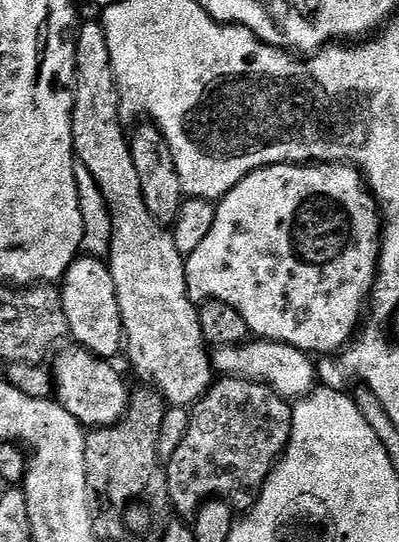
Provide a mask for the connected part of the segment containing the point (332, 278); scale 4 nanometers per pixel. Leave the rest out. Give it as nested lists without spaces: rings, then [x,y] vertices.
[[[308,162],[306,164],[270,164],[264,168],[253,170],[229,194],[218,201],[213,230],[205,234],[201,246],[193,250],[185,258],[185,286],[189,290],[189,298],[196,306],[206,300],[220,300],[222,304],[233,306],[245,318],[248,329],[256,337],[264,340],[276,340],[294,348],[300,348],[308,354],[315,352],[335,352],[346,349],[352,343],[353,337],[361,327],[361,321],[368,307],[371,291],[375,285],[375,275],[379,273],[379,246],[381,243],[381,213],[375,197],[363,173],[349,164],[321,164]]]

